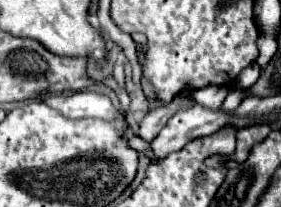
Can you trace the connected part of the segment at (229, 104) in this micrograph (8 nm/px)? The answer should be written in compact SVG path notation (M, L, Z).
M237 89L229 93L228 97L222 104L222 109L227 112L234 111L246 96L247 96L246 91L241 89Z

